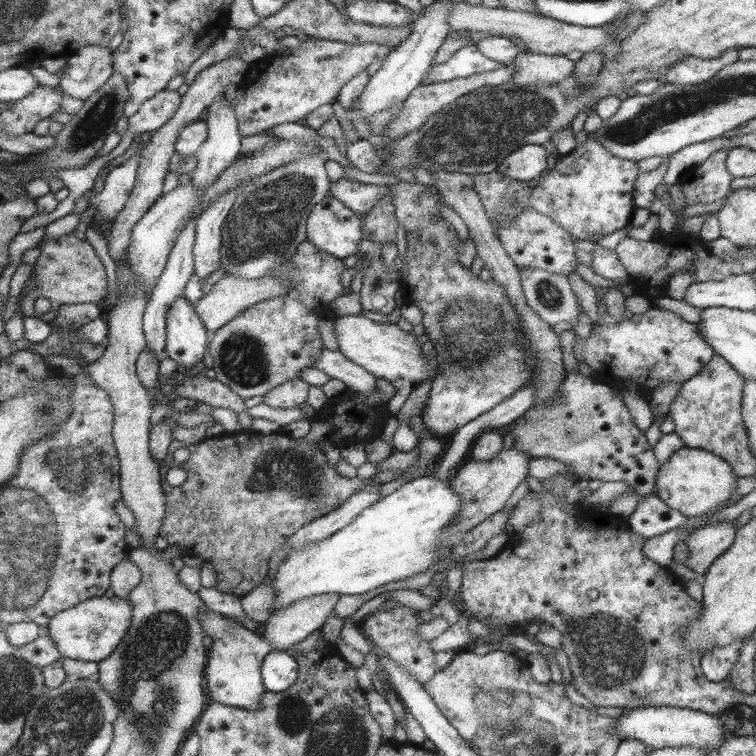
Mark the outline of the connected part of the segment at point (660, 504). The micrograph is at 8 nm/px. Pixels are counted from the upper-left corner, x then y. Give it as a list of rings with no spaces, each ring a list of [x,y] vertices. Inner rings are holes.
[[[657,494],[641,497],[636,510],[626,519],[632,531],[645,539],[688,526],[688,518],[670,509]]]

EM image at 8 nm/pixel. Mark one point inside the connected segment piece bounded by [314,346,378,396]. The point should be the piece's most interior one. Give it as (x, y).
(332, 362)

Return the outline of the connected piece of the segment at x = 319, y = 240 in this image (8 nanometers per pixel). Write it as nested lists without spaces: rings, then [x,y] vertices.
[[[327,195],[312,209],[310,218],[307,220],[307,242],[311,242],[316,248],[324,249],[324,252],[340,259],[350,255],[360,256],[358,246],[363,239],[363,227],[360,220],[352,209],[349,209],[343,201]]]

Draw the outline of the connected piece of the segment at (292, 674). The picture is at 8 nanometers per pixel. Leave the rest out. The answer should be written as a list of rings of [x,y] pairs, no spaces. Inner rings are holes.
[[[270,651],[264,660],[263,683],[267,692],[277,693],[294,684],[299,675],[299,665],[287,651]]]

